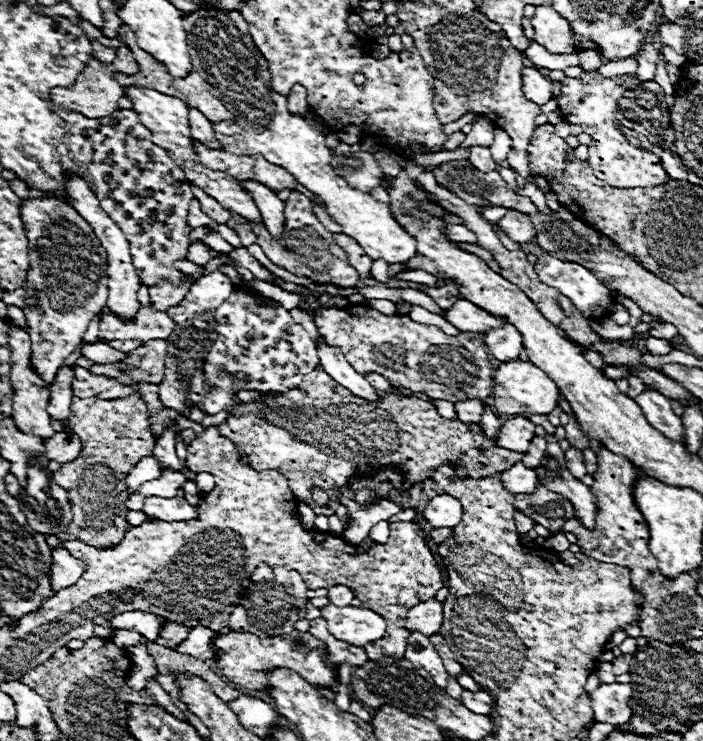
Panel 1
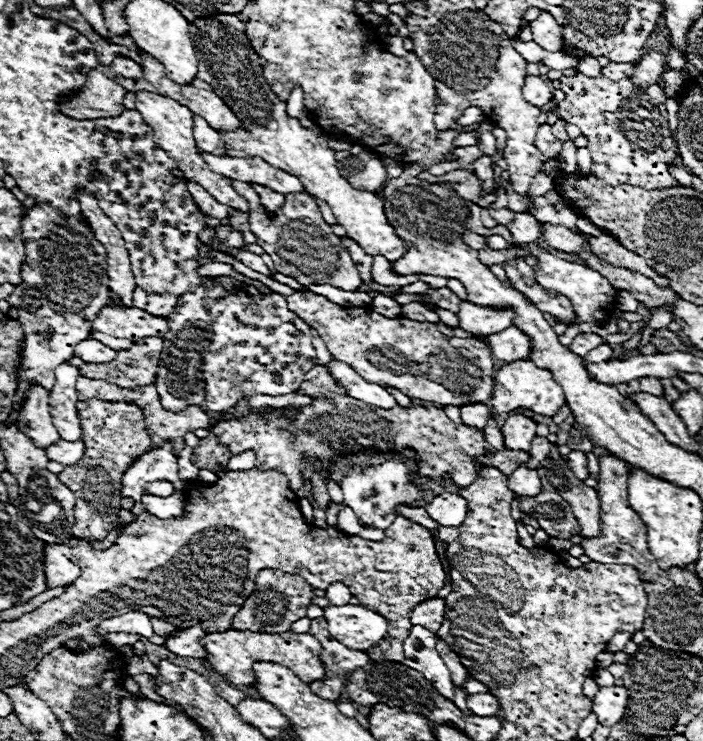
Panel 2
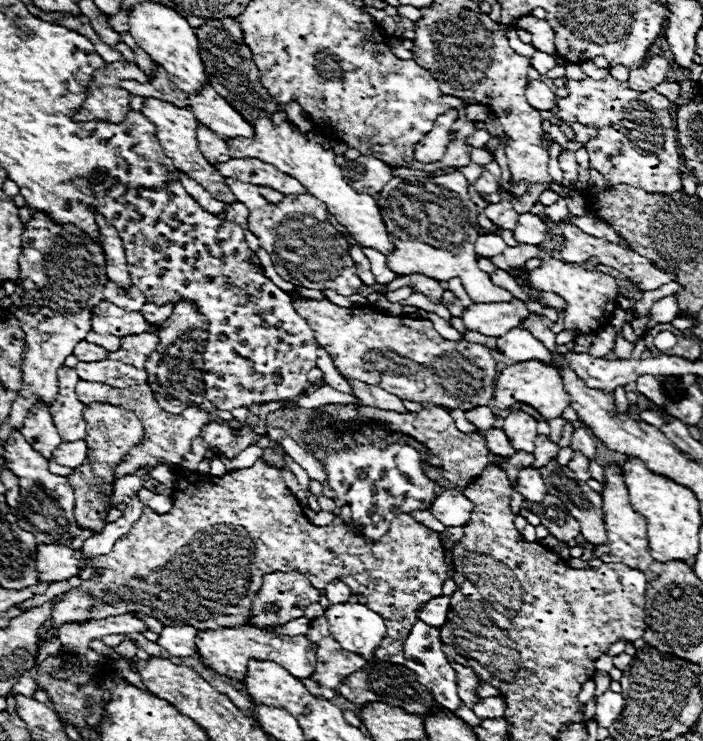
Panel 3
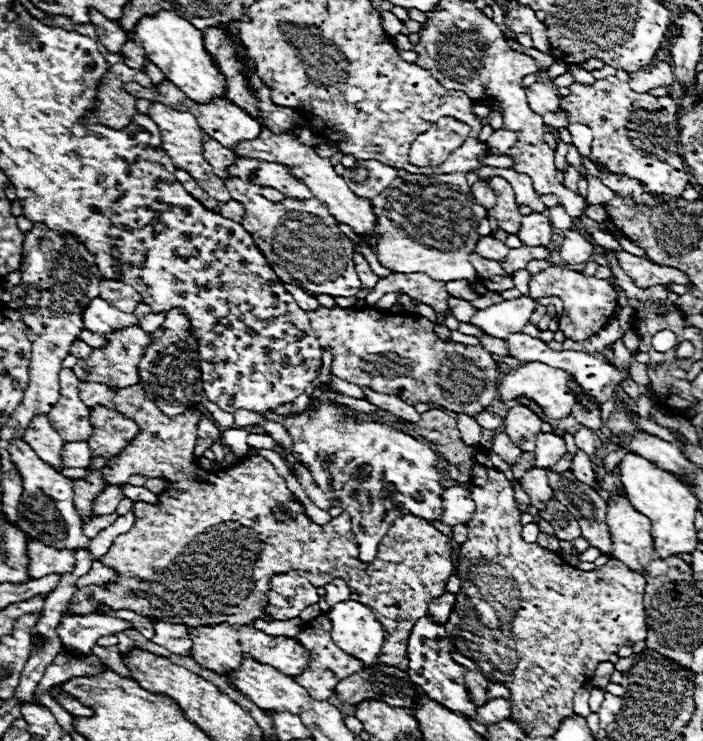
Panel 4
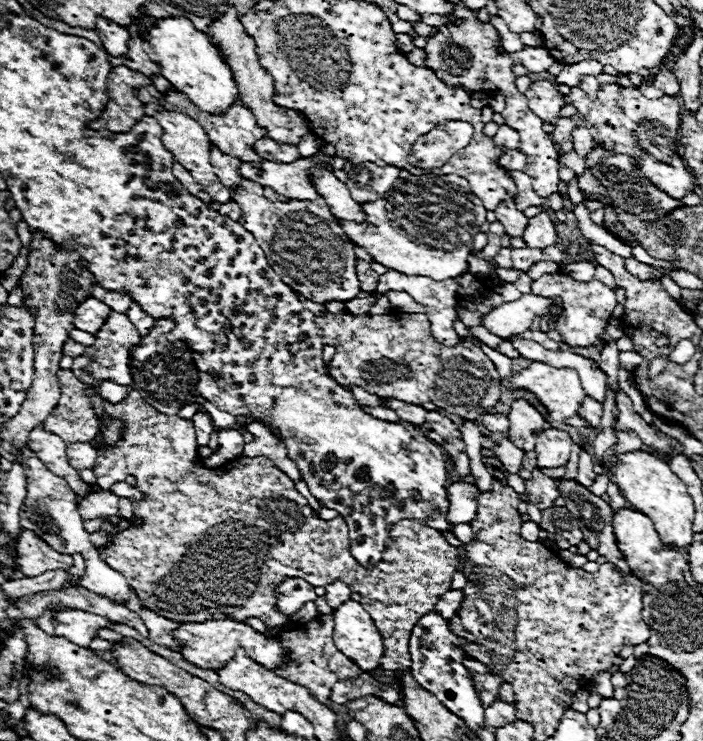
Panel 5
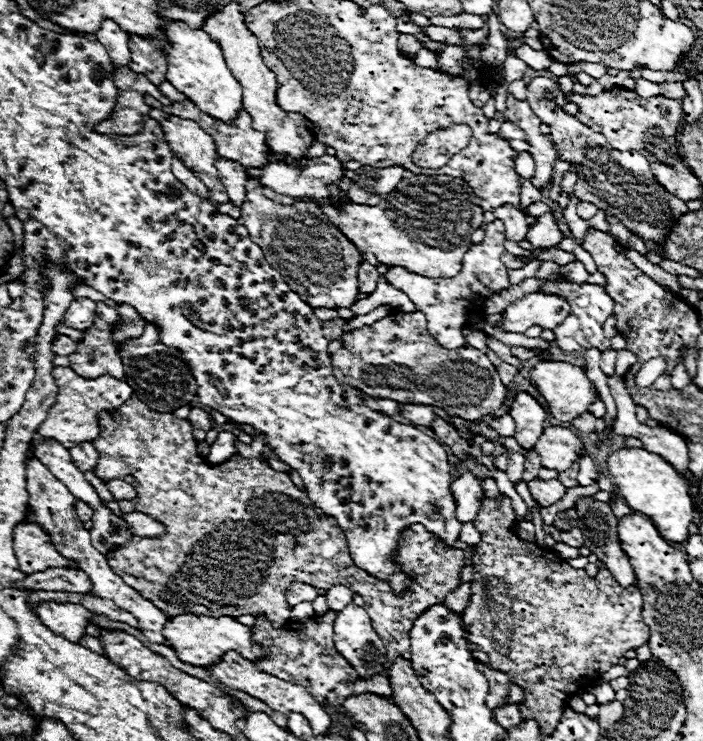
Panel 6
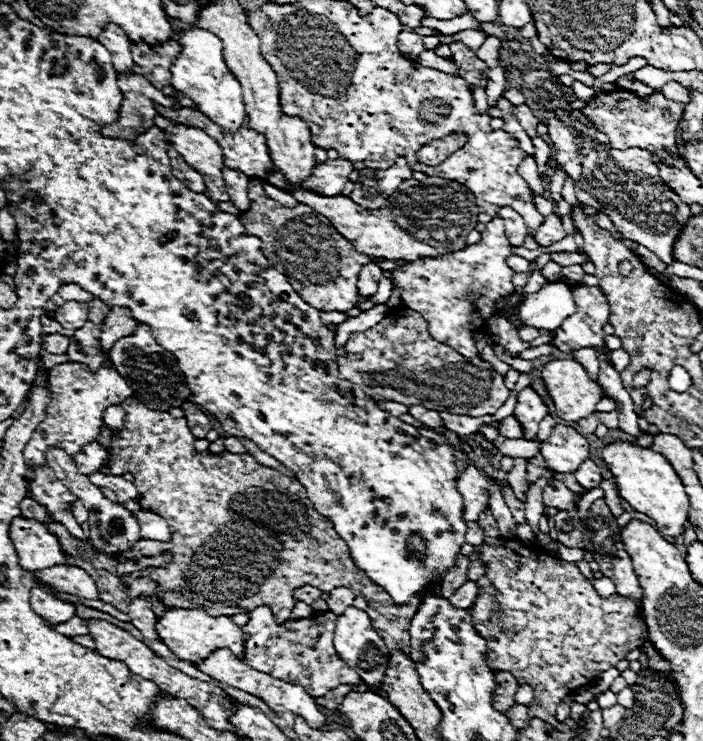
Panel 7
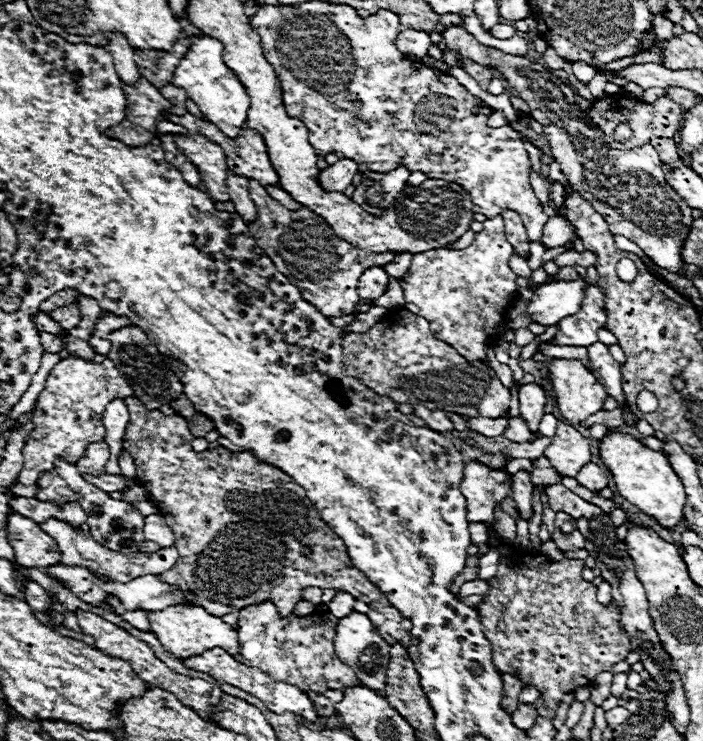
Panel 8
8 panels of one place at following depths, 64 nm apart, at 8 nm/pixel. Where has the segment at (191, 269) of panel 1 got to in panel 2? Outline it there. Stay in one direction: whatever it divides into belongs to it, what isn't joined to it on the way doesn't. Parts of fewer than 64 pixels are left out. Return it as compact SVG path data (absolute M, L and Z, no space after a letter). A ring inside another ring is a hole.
M212 262L197 268L197 274L199 276L228 276L234 281L238 281L240 283L247 283L255 285L262 294L264 292L270 292L270 288L266 286L266 284L262 284L260 280L250 279L243 274L237 272L231 265L221 263L221 262ZM294 292L292 296L286 296L286 302L288 302L288 310L296 312L304 322L308 322L312 328L318 330L320 338L324 340L324 344L328 346L334 358L350 364L368 382L376 382L382 386L386 384L386 386L398 388L412 400L428 400L440 406L446 406L446 404L464 406L472 402L486 402L488 398L492 398L496 368L494 368L492 352L488 344L478 338L448 338L436 328L436 324L414 322L404 316L386 318L374 312L372 308L344 308L312 292Z

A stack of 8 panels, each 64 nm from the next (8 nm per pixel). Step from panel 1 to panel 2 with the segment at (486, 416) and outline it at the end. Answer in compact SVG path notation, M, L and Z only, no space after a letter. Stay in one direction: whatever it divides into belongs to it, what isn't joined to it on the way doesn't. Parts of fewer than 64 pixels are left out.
M492 416L488 418L488 426L484 426L484 438L486 438L486 442L488 442L494 450L502 450L502 448L504 448L500 426L496 424L496 420L494 420Z

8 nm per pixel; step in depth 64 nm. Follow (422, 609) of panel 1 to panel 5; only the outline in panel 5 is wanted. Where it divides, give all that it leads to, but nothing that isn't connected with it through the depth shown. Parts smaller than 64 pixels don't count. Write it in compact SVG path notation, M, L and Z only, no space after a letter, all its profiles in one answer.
M450 590L448 594L444 594L444 598L440 598L440 602L436 602L434 610L440 612L442 618L452 618L458 612L462 600L464 600L462 590Z

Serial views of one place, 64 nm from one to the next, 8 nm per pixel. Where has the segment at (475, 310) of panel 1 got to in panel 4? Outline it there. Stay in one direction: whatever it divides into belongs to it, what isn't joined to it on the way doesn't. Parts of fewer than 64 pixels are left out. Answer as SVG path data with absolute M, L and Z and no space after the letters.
M528 296L504 300L484 310L476 310L476 314L470 318L470 324L484 330L488 336L506 338L510 332L522 332L536 306L538 304Z

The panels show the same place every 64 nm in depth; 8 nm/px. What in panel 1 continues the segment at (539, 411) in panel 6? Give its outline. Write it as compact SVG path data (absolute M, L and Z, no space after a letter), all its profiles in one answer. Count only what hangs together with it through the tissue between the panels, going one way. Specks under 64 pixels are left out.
M514 416L504 422L496 436L496 444L500 448L512 450L512 452L526 452L530 446L530 440L534 438L534 424L524 416Z

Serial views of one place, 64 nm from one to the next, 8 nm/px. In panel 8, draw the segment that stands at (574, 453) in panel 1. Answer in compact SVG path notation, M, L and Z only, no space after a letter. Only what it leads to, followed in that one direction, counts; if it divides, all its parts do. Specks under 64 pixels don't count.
M588 462L588 464L584 464L582 466L582 470L580 470L580 474L576 474L576 480L578 480L578 484L582 484L584 488L588 488L588 490L604 490L606 486L608 486L608 478L606 478L606 474L602 472L602 468L598 466L598 464L594 464L594 462Z

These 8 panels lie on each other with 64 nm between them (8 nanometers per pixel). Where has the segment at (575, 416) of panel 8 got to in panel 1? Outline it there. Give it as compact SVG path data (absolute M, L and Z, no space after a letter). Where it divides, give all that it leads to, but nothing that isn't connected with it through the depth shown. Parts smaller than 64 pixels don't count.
M502 362L494 374L494 412L496 414L550 414L558 406L558 386L532 362Z

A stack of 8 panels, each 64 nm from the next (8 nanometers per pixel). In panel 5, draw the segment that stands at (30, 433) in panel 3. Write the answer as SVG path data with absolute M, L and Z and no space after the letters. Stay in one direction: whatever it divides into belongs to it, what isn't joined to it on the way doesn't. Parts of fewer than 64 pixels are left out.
M36 426L32 434L28 436L28 448L36 452L36 456L52 470L54 474L60 474L76 494L86 494L86 484L78 478L78 472L68 464L66 458L66 444L52 432L46 432L44 426Z

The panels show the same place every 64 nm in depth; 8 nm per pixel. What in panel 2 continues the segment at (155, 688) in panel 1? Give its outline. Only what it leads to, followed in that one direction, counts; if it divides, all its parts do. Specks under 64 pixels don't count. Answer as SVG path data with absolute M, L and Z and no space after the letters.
M139 674L132 676L132 678L140 686L140 693L142 693L146 698L158 703L166 703L165 698L157 693L154 682L150 679L148 674Z

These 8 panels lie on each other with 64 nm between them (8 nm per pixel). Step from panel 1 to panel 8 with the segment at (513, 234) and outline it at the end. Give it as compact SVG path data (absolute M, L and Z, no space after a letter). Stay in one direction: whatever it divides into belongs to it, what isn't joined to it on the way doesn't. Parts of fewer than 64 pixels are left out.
M552 216L544 224L542 244L546 248L556 248L556 246L564 246L574 236L576 236L576 228L568 220L564 220L562 216Z

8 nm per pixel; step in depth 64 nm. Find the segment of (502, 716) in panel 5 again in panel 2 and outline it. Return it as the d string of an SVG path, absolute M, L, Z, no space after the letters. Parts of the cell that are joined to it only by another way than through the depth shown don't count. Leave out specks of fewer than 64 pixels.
M488 692L486 694L468 694L466 696L466 706L476 716L496 716L496 712L500 708L498 698L488 694Z

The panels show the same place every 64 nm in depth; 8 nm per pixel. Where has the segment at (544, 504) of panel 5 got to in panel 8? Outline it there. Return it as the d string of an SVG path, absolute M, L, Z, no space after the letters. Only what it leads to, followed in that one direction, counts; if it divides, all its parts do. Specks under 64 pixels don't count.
M552 484L546 488L546 496L548 496L548 506L554 512L566 512L572 514L574 518L586 516L588 520L594 518L596 514L600 514L602 510L586 500L582 500L580 496L576 496L574 492L570 492L566 486L562 484Z

